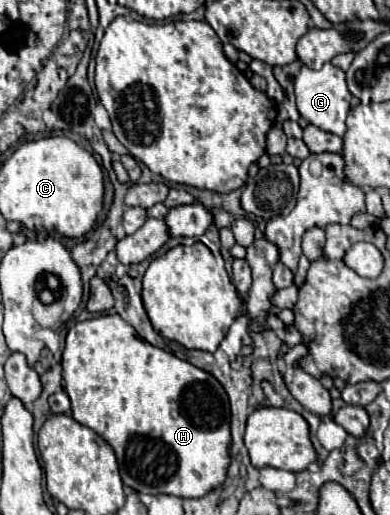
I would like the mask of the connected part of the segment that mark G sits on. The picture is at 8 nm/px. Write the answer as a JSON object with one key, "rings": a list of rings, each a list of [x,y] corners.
{"rings":[[[326,63],[318,71],[302,67],[300,75],[296,77],[294,87],[296,87],[296,103],[298,103],[300,115],[308,123],[312,123],[312,125],[316,125],[316,127],[320,127],[320,129],[324,129],[328,133],[334,133],[334,135],[342,137],[344,131],[346,131],[346,115],[348,115],[350,99],[352,99],[348,87],[346,87],[344,71],[334,67],[332,63]]]}

